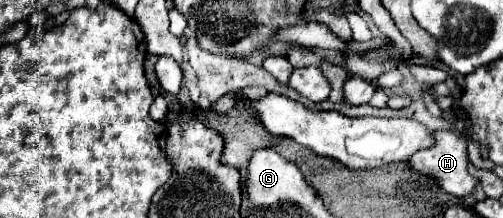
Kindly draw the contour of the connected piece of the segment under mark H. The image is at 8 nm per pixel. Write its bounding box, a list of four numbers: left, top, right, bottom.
[408,130,478,198]

